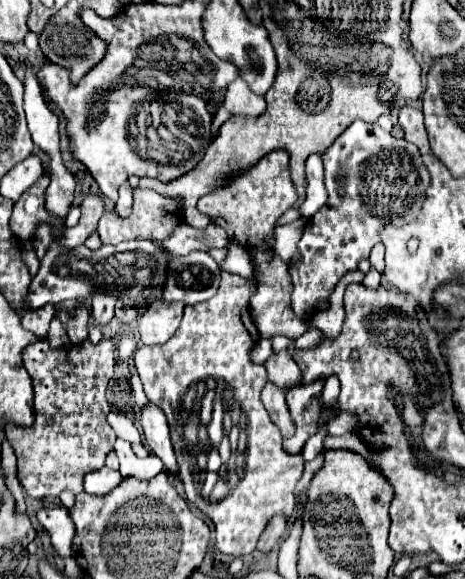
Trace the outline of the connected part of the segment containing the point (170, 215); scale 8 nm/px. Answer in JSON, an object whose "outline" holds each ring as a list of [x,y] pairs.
{"outline":[[[134,189],[134,211],[130,217],[120,217],[118,211],[106,211],[98,223],[98,235],[102,243],[118,245],[130,239],[154,239],[164,241],[168,239],[174,229],[184,221],[184,209],[180,199],[170,199],[166,195],[158,195],[156,191],[148,189]]]}

